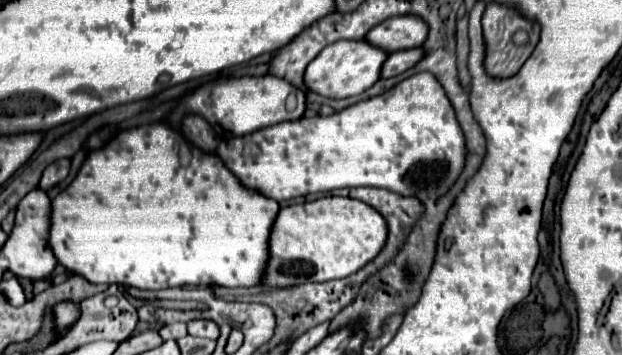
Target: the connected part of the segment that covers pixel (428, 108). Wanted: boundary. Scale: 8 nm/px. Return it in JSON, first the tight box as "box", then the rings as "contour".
{"box":[216,73,466,203],"contour":[[[418,73],[400,81],[382,95],[360,101],[330,117],[304,117],[298,121],[286,121],[260,129],[258,133],[244,137],[226,139],[216,149],[216,155],[244,187],[276,201],[288,201],[318,191],[364,185],[392,189],[404,197],[418,197],[418,201],[424,203],[438,201],[454,187],[460,173],[464,171],[466,141],[464,131],[456,121],[456,111],[452,109],[452,103],[448,101],[442,85],[436,81],[436,77],[432,77],[432,73]]]}

